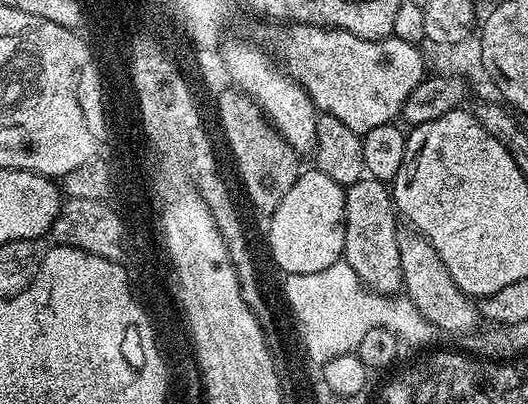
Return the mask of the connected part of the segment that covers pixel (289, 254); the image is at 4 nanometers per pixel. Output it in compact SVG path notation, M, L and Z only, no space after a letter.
M315 167L306 168L268 218L267 246L272 264L294 275L323 271L323 267L331 267L342 260L345 251L345 189Z

